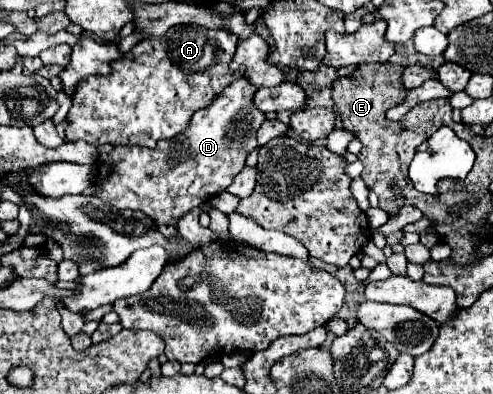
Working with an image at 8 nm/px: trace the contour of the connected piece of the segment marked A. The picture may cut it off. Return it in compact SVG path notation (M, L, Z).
M173 26L161 38L147 38L133 46L133 50L119 60L111 62L113 72L109 76L85 78L79 84L77 98L67 114L69 126L65 130L67 140L85 140L93 146L113 144L137 144L145 148L155 148L163 138L173 138L185 130L191 116L209 106L217 94L221 94L239 76L229 70L229 62L235 54L239 38L225 30L205 30L201 26Z

